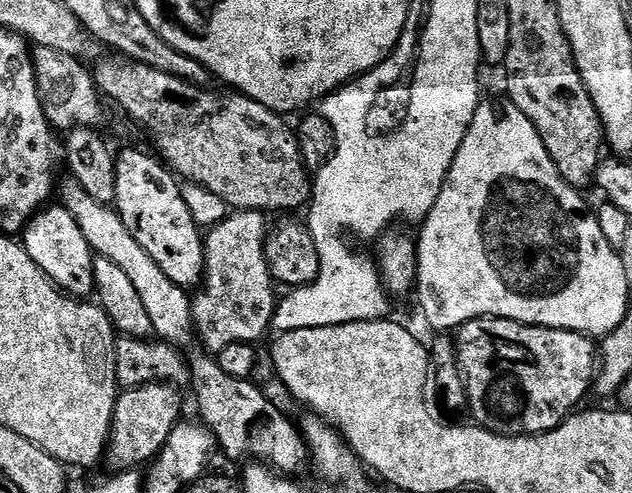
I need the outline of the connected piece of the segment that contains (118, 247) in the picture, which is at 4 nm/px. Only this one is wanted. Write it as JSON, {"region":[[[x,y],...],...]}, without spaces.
{"region":[[[71,177],[65,179],[65,183],[63,180],[59,184],[58,199],[60,195],[59,202],[71,213],[74,221],[78,221],[78,229],[82,229],[82,237],[86,237],[86,241],[99,258],[114,261],[114,265],[118,265],[118,269],[122,269],[122,273],[130,277],[134,289],[138,289],[138,297],[142,297],[142,305],[146,305],[146,311],[150,313],[155,334],[163,342],[181,349],[187,348],[186,345],[191,341],[192,335],[194,339],[192,299],[189,292],[185,288],[174,285],[174,281],[170,281],[170,277],[166,277],[166,273],[158,269],[158,261],[154,261],[154,257],[150,257],[150,253],[146,253],[146,249],[138,245],[130,229],[126,229],[120,216],[109,204],[94,201],[94,197],[90,197],[90,193],[82,189],[77,179]]]}

